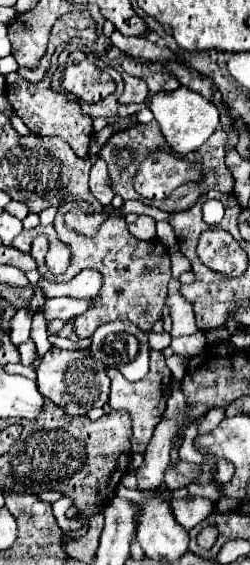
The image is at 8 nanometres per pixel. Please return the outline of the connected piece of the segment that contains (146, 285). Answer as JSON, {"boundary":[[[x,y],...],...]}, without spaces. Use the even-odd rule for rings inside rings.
{"boundary":[[[70,201],[70,203],[62,205],[56,213],[54,225],[56,225],[58,239],[72,249],[72,259],[70,259],[68,271],[64,275],[54,275],[46,269],[44,257],[46,257],[46,249],[48,249],[48,239],[44,235],[34,239],[30,255],[36,259],[40,273],[46,275],[50,281],[68,281],[86,267],[98,269],[102,273],[104,285],[102,285],[102,291],[98,293],[98,297],[94,299],[92,311],[86,311],[86,313],[72,318],[74,332],[84,339],[84,337],[90,337],[96,327],[100,327],[104,323],[110,323],[110,321],[130,321],[136,327],[140,327],[142,331],[150,331],[152,323],[162,317],[164,299],[166,299],[166,293],[168,293],[168,281],[172,277],[170,275],[168,249],[162,247],[162,243],[158,243],[158,241],[156,243],[138,241],[128,231],[128,225],[126,225],[124,217],[104,219],[98,233],[92,235],[92,237],[86,237],[86,235],[76,233],[72,229],[66,231],[66,227],[62,225],[62,219],[72,209],[84,209],[86,213],[92,213],[92,205],[80,203],[80,201]]]}

